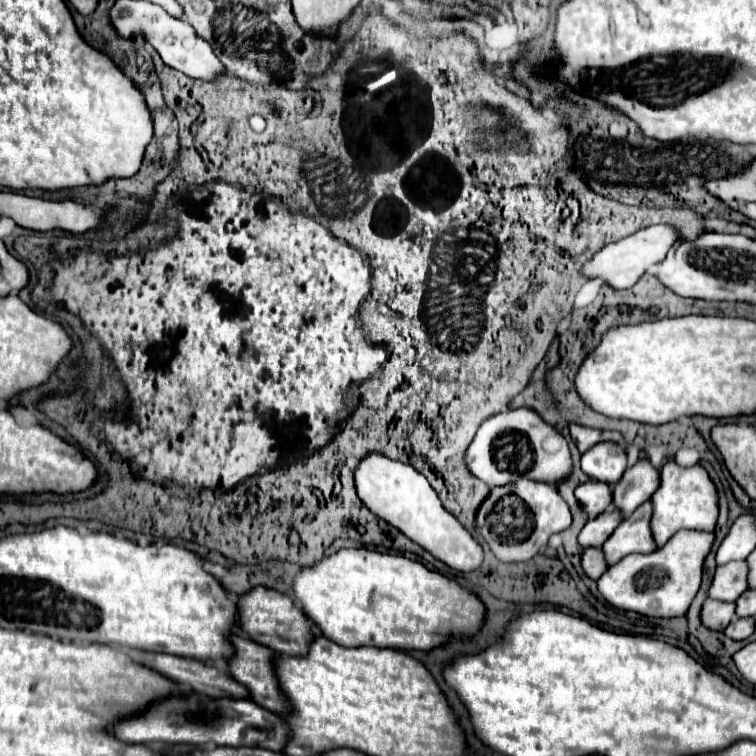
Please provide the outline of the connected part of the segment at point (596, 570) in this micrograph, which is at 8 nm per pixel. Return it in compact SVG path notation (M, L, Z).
M585 548L583 556L581 556L581 566L591 580L597 580L607 570L601 548Z

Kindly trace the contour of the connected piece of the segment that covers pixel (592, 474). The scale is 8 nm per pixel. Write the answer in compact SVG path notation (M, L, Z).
M615 442L595 444L581 456L581 470L593 480L615 486L627 470L627 456L623 446Z

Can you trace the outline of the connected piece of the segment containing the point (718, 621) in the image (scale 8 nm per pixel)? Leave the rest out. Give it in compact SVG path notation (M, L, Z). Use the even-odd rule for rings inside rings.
M707 598L701 608L701 622L711 630L725 630L735 614L735 604L723 604Z

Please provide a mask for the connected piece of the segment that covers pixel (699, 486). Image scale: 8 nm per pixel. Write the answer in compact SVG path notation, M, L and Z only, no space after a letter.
M673 460L667 462L661 470L661 484L657 492L651 496L653 516L651 516L651 532L657 546L663 546L675 532L689 528L701 532L713 532L717 522L717 488L711 482L709 474L703 466L695 464L691 468L677 466Z

